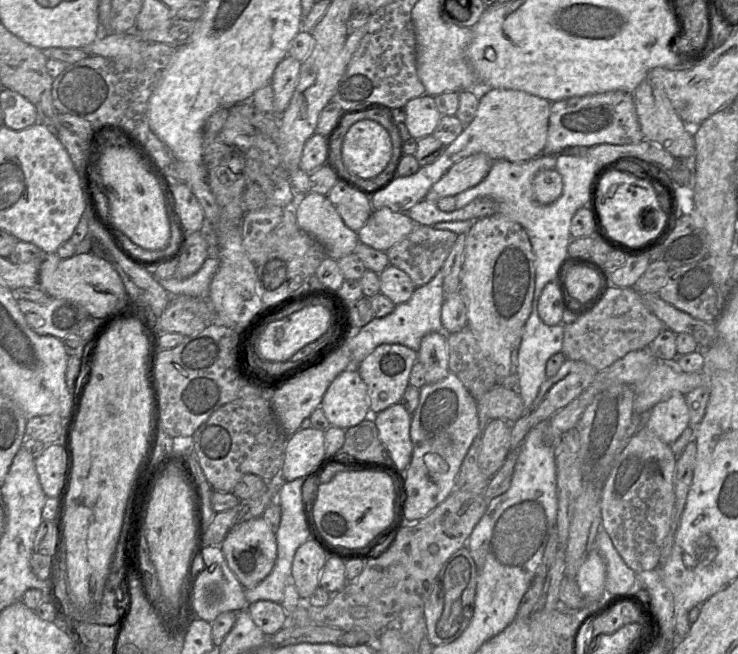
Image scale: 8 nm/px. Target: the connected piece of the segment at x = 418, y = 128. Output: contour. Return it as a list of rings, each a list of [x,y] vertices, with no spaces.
[[[424,94],[410,99],[404,108],[406,126],[410,137],[418,140],[433,135],[442,117],[433,96]]]

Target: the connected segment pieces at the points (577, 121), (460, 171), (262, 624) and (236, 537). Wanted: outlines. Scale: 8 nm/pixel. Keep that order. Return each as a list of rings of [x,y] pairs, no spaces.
[[[611,91],[551,102],[547,141],[542,154],[558,155],[569,147],[634,144],[644,139],[633,93]]]
[[[484,153],[472,154],[455,163],[437,181],[425,200],[437,201],[453,196],[479,184],[489,173],[493,161]]]
[[[259,600],[250,603],[247,610],[255,625],[266,636],[275,634],[287,624],[288,613],[282,608],[280,603]]]
[[[262,516],[235,524],[227,533],[220,548],[230,570],[244,589],[253,588],[263,581],[272,571],[277,559],[275,532]]]

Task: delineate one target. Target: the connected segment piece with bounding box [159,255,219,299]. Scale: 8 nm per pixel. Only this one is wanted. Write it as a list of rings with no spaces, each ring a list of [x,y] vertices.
[[[210,255],[194,275],[184,279],[173,276],[159,283],[170,296],[193,296],[208,299],[210,284],[218,267],[217,255]]]

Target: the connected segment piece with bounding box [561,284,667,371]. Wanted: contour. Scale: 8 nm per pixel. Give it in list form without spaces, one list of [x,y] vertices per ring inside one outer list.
[[[612,284],[593,308],[574,316],[576,320],[564,326],[561,353],[566,359],[583,361],[597,371],[609,367],[628,352],[649,348],[658,334],[667,329],[644,303],[640,292]]]

